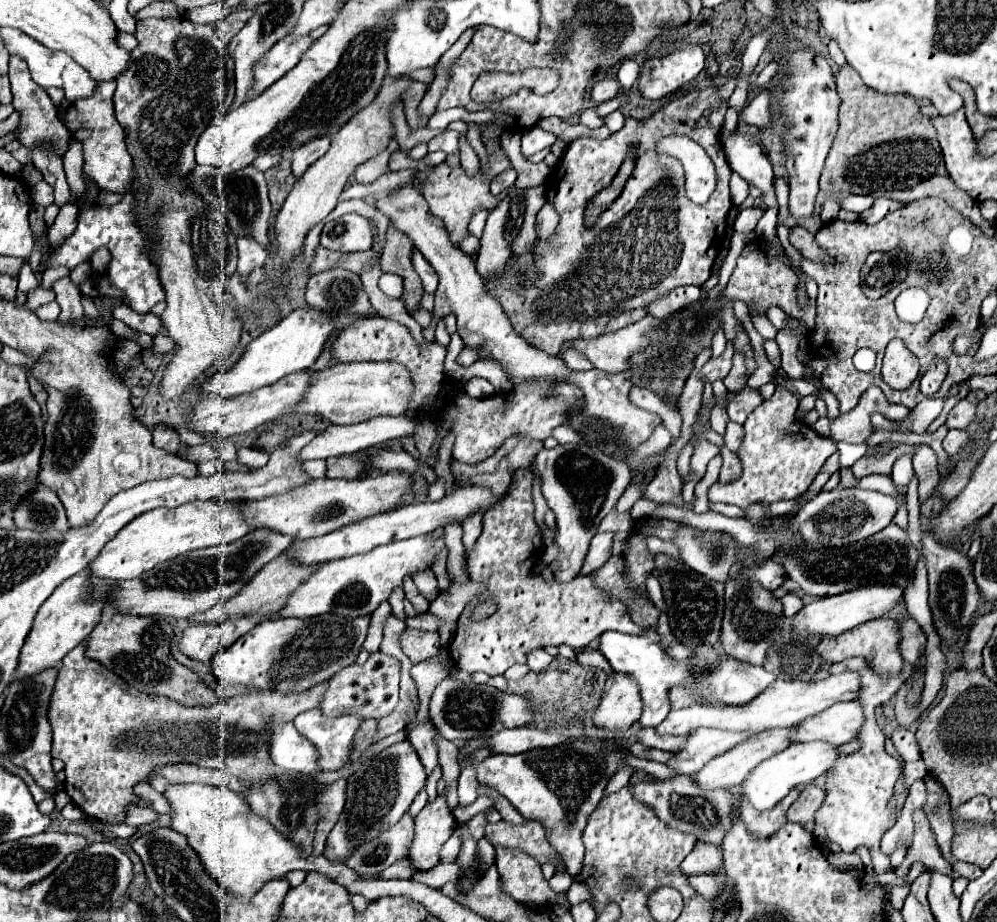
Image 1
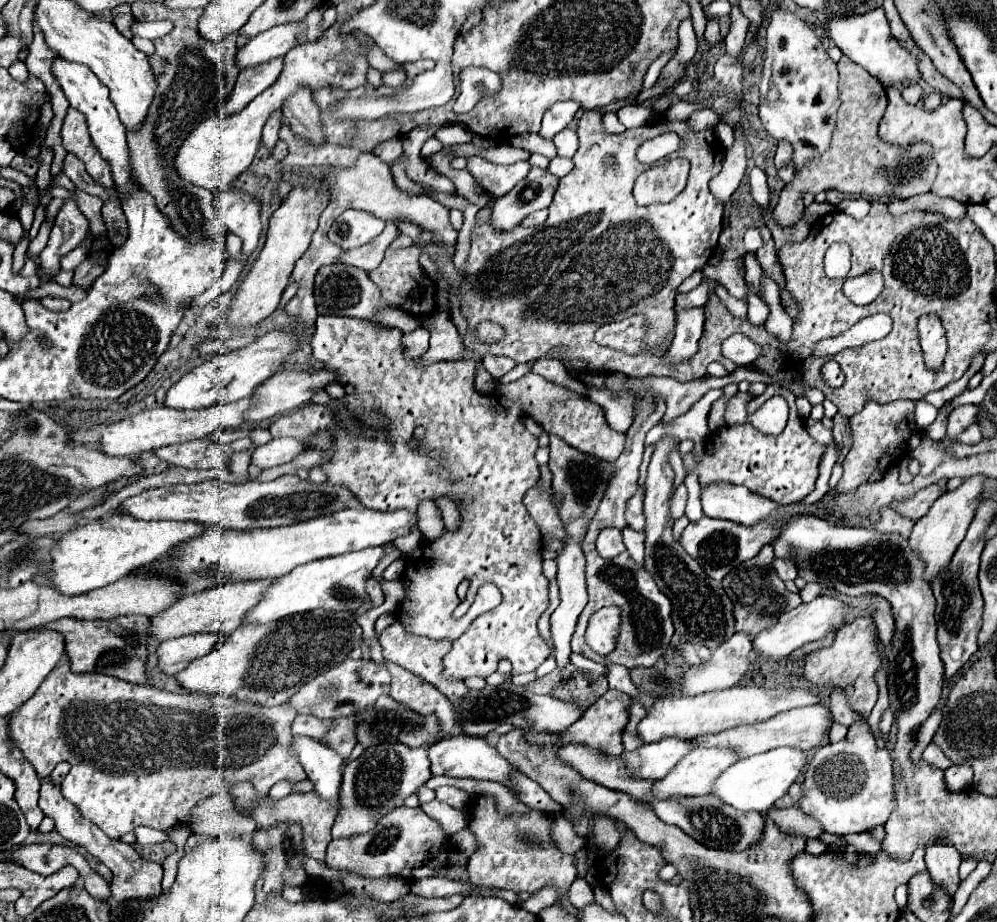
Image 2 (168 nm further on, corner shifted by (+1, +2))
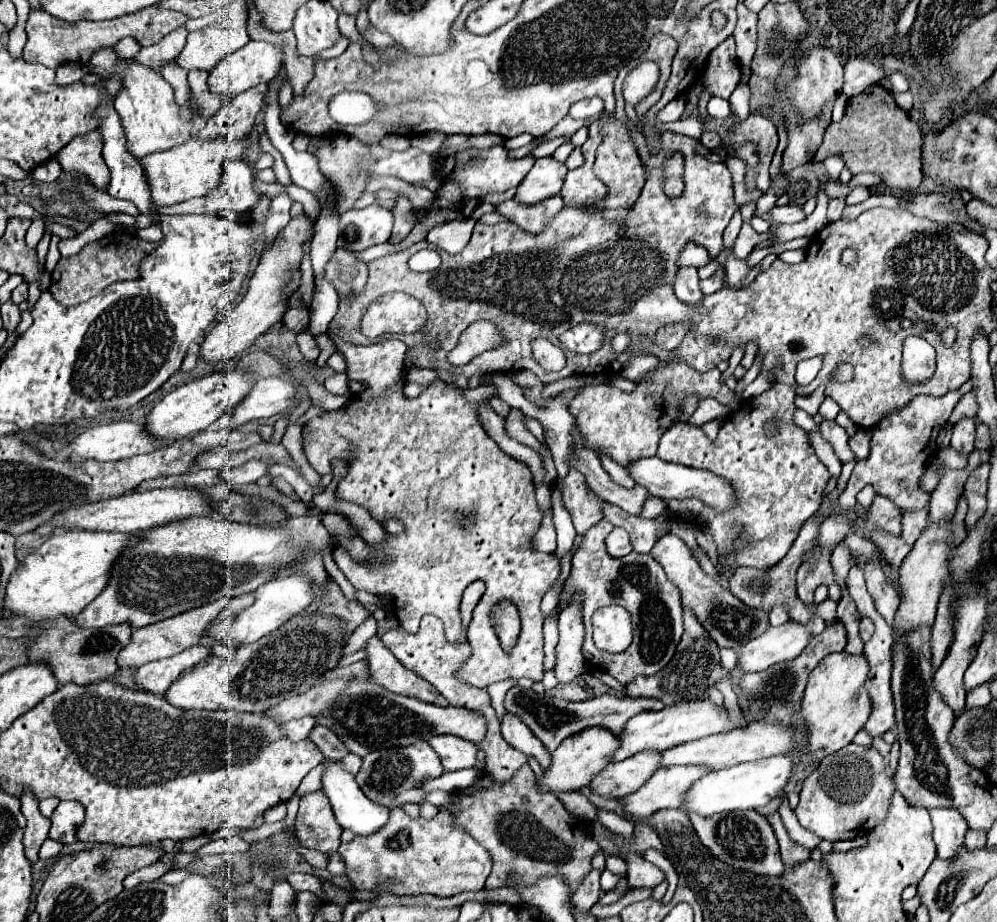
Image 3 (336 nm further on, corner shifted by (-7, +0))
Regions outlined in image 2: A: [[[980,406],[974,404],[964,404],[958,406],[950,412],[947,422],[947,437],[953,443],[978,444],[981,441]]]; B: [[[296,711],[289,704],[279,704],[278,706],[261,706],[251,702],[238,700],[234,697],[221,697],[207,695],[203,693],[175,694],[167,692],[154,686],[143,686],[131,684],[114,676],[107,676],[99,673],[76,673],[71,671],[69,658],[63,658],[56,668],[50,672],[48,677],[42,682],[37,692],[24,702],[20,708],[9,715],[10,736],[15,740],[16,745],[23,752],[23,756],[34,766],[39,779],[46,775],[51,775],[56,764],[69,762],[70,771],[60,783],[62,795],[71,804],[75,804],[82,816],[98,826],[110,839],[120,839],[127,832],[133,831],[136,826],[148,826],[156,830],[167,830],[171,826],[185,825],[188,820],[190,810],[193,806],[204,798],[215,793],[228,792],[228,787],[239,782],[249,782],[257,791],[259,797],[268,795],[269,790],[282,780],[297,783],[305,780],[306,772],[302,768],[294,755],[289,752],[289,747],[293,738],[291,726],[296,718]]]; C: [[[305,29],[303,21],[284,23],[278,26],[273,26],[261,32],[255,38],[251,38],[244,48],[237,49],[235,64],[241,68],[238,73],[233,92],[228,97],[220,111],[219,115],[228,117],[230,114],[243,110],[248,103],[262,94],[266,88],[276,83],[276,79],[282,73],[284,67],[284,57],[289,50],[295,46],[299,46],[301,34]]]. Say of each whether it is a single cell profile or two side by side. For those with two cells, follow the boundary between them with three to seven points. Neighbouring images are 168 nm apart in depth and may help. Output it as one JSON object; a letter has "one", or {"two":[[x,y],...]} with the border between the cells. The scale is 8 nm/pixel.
{"A":{"two":[[977,422],[970,424],[951,439]]},"B":"one","C":{"two":[[283,57],[279,55],[241,69]]}}

